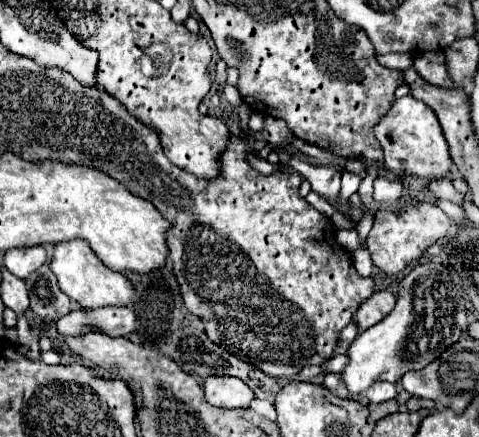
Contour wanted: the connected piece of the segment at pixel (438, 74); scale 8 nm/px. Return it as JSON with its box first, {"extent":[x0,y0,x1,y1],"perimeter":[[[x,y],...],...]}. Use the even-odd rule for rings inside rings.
{"extent":[413,50,453,88],"perimeter":[[[433,50],[433,52],[419,54],[419,56],[415,56],[415,64],[413,66],[421,74],[421,78],[427,80],[429,84],[443,86],[443,88],[453,86],[453,80],[449,78],[447,68],[445,68],[445,56],[443,56],[443,52]]]}

